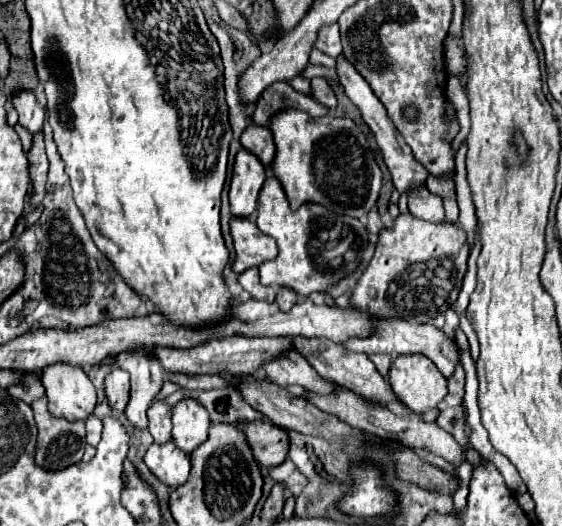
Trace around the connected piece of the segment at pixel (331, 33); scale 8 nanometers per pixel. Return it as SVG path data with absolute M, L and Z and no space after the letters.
M338 22L320 28L315 47L335 59L342 53Z

